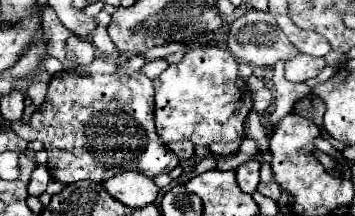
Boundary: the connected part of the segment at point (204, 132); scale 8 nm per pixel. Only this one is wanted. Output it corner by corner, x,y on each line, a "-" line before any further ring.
198,46
190,48
188,54
178,64
168,66
158,78
154,78
154,122
156,132
164,144
190,140
192,144
208,146
212,142
238,142
244,138
244,124
252,110
252,90
240,78
238,62
228,50
220,50
214,46

